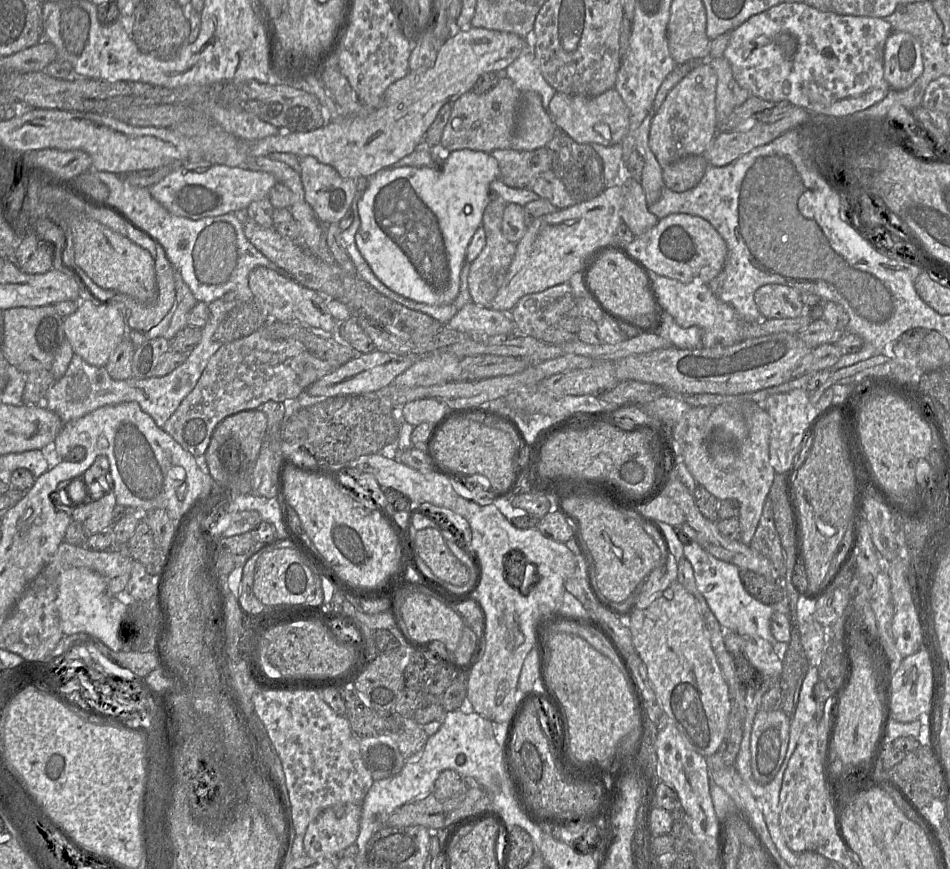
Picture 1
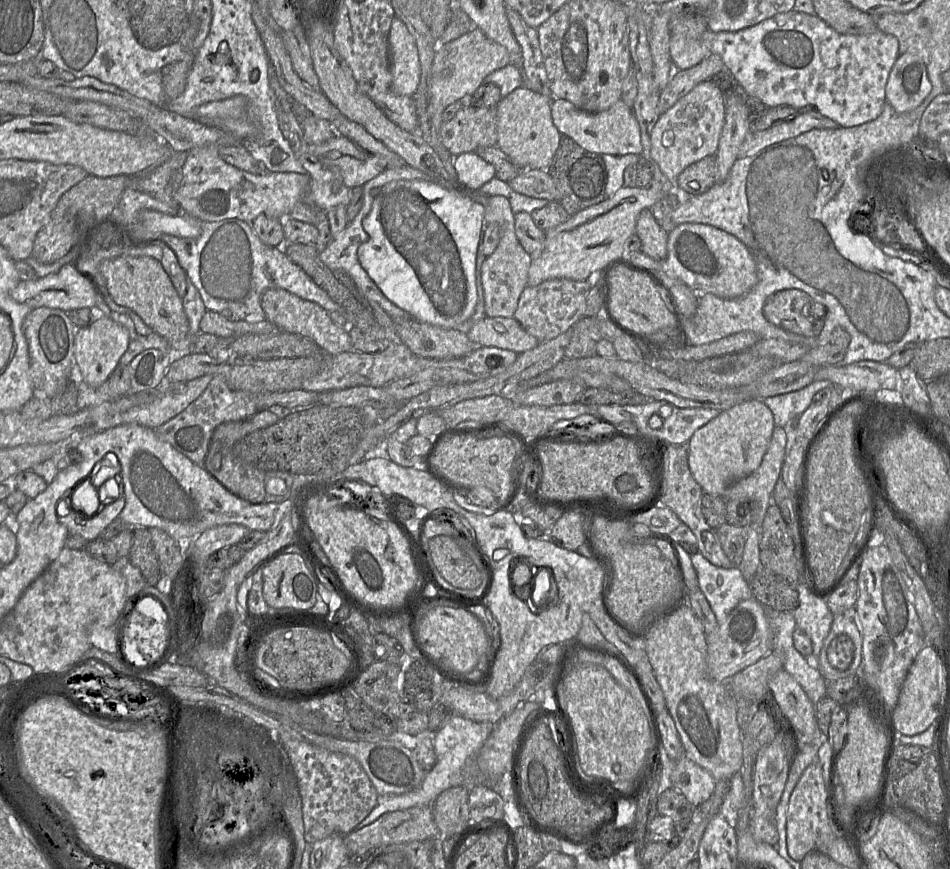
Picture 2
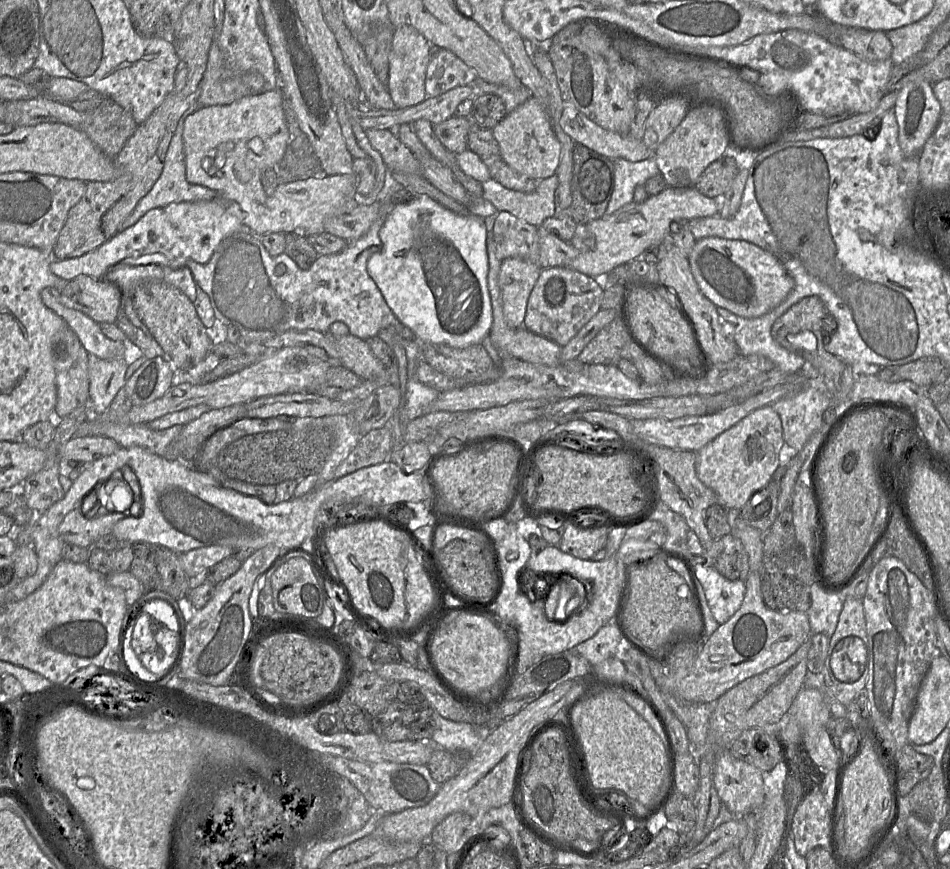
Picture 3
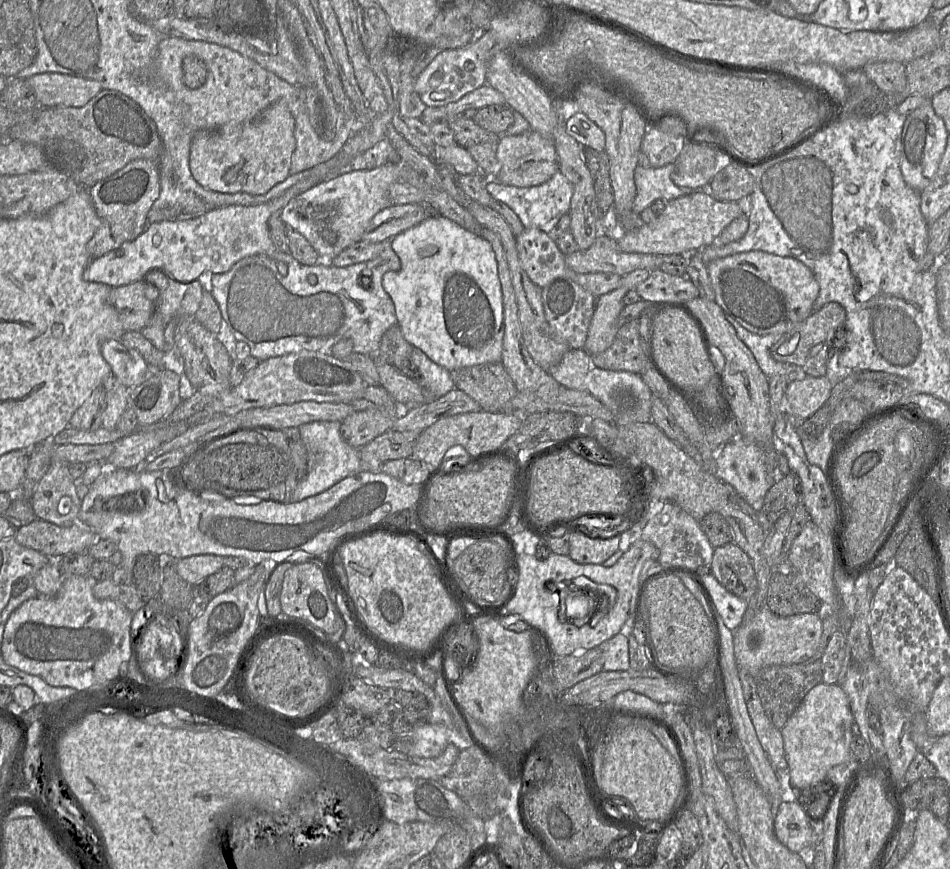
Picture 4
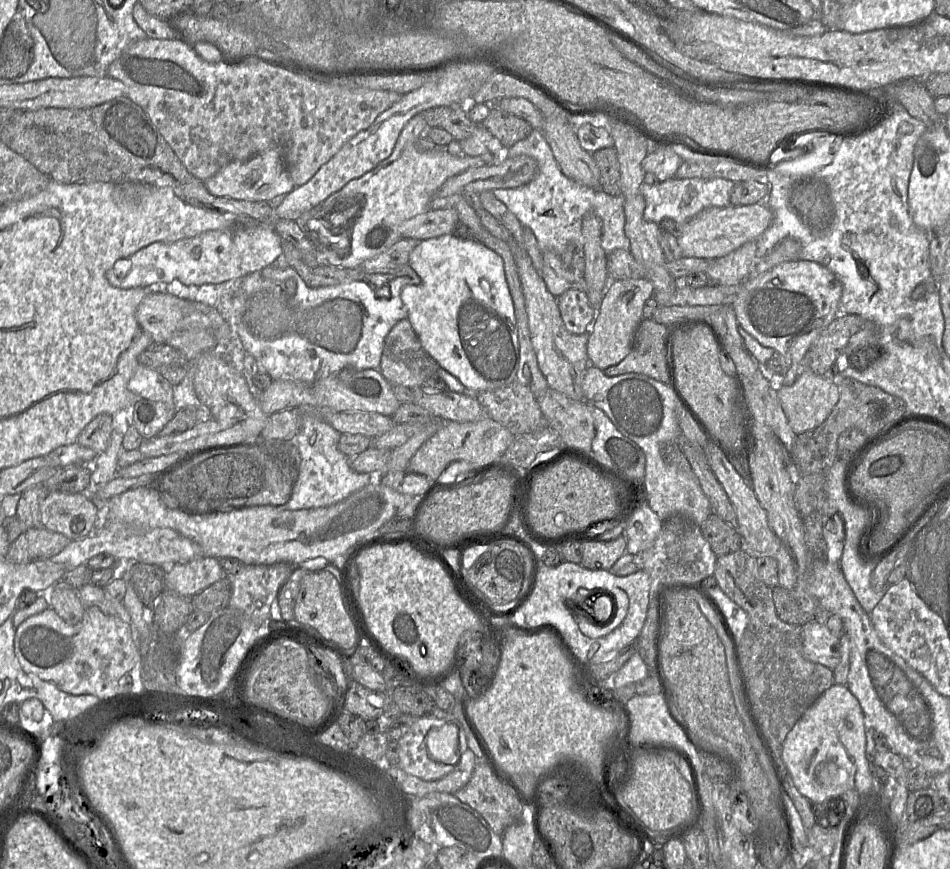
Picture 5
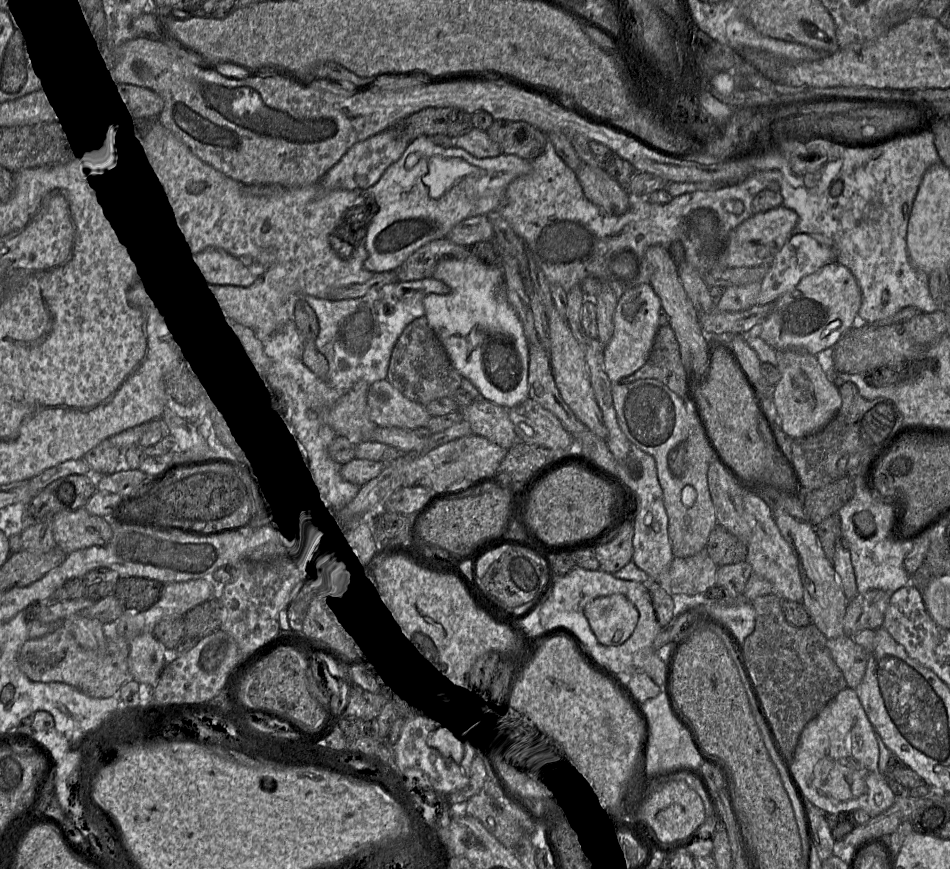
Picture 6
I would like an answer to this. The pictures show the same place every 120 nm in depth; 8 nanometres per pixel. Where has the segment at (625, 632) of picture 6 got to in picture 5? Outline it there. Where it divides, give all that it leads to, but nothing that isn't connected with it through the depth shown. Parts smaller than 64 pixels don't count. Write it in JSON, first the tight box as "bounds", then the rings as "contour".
{"bounds":[566,588,629,639],"contour":[[[580,588],[566,605],[572,610],[581,632],[597,639],[610,634],[624,621],[629,597],[619,588],[609,592]]]}

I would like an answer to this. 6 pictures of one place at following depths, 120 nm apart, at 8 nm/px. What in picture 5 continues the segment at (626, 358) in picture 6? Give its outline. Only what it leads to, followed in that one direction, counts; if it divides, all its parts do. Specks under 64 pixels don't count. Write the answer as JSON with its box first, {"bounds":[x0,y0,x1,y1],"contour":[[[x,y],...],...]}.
{"bounds":[587,277,654,371],"contour":[[[646,277],[616,280],[609,284],[590,332],[587,334],[587,355],[591,365],[604,371],[620,363],[631,351],[635,331],[644,319],[644,305],[654,296],[654,287]]]}

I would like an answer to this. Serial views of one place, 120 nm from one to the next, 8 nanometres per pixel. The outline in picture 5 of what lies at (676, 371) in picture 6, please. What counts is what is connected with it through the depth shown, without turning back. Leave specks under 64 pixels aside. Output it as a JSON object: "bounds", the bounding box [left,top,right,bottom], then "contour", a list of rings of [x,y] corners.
{"bounds":[603,319,675,388],"contour":[[[643,319],[635,331],[629,354],[603,373],[610,377],[627,373],[644,374],[673,388],[675,368],[669,360],[670,333],[668,326],[652,319]]]}

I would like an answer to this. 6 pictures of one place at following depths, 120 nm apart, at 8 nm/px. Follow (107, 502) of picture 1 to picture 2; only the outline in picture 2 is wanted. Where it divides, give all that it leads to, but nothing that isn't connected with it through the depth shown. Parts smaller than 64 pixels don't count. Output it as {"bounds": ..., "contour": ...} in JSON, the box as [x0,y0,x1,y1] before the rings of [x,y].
{"bounds":[56,483,125,542],"contour":[[[119,483],[118,487],[117,498],[109,504],[100,504],[99,510],[92,516],[74,509],[69,498],[60,500],[56,513],[59,522],[67,528],[68,535],[79,535],[88,542],[100,538],[105,528],[120,516],[125,506],[123,483]]]}

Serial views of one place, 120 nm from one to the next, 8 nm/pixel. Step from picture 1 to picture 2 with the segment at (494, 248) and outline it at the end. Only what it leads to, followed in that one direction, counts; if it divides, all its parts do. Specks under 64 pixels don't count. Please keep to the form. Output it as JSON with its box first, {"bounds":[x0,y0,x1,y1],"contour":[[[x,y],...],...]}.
{"bounds":[481,196,532,318],"contour":[[[491,196],[487,198],[485,208],[484,221],[498,225],[500,240],[495,251],[486,257],[481,267],[483,312],[488,317],[513,318],[521,293],[528,286],[528,271],[532,259],[515,235],[514,214],[509,201],[503,196]]]}

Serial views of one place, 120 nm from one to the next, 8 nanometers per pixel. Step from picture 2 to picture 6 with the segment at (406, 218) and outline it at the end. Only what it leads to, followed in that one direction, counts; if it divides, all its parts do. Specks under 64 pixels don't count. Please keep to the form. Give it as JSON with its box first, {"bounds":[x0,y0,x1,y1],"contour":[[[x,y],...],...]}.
{"bounds":[424,254,528,409],"contour":[[[472,254],[465,259],[439,261],[431,278],[444,282],[450,292],[427,295],[424,317],[454,370],[469,380],[481,397],[496,405],[509,409],[527,400],[528,343],[508,301],[497,299],[497,290],[503,287],[501,268],[486,265]]]}

